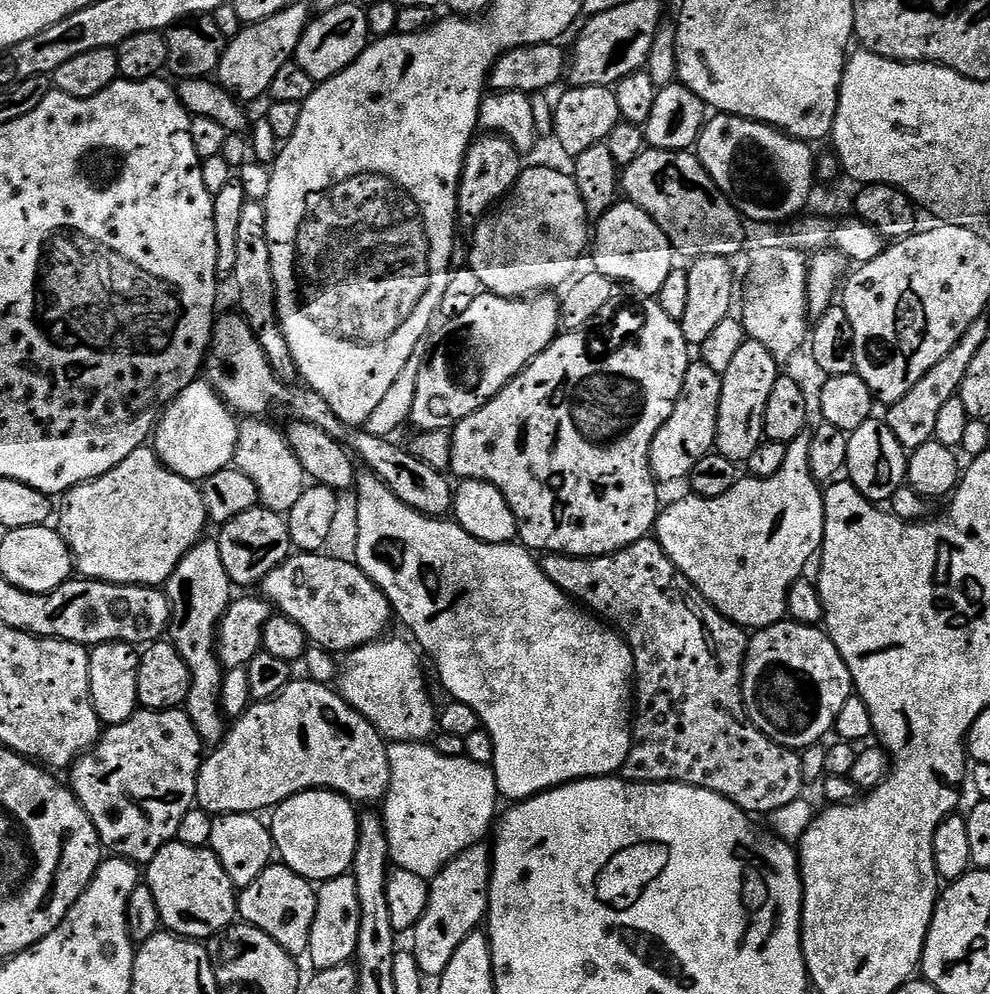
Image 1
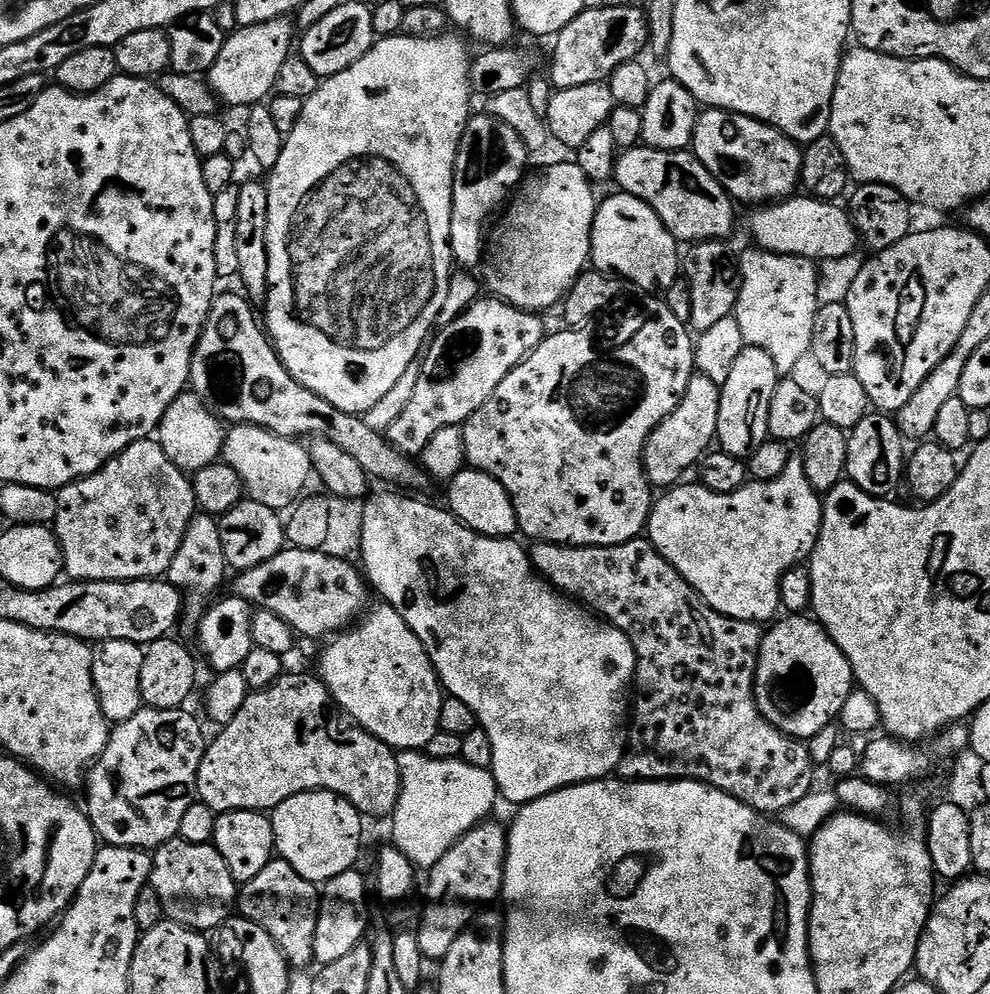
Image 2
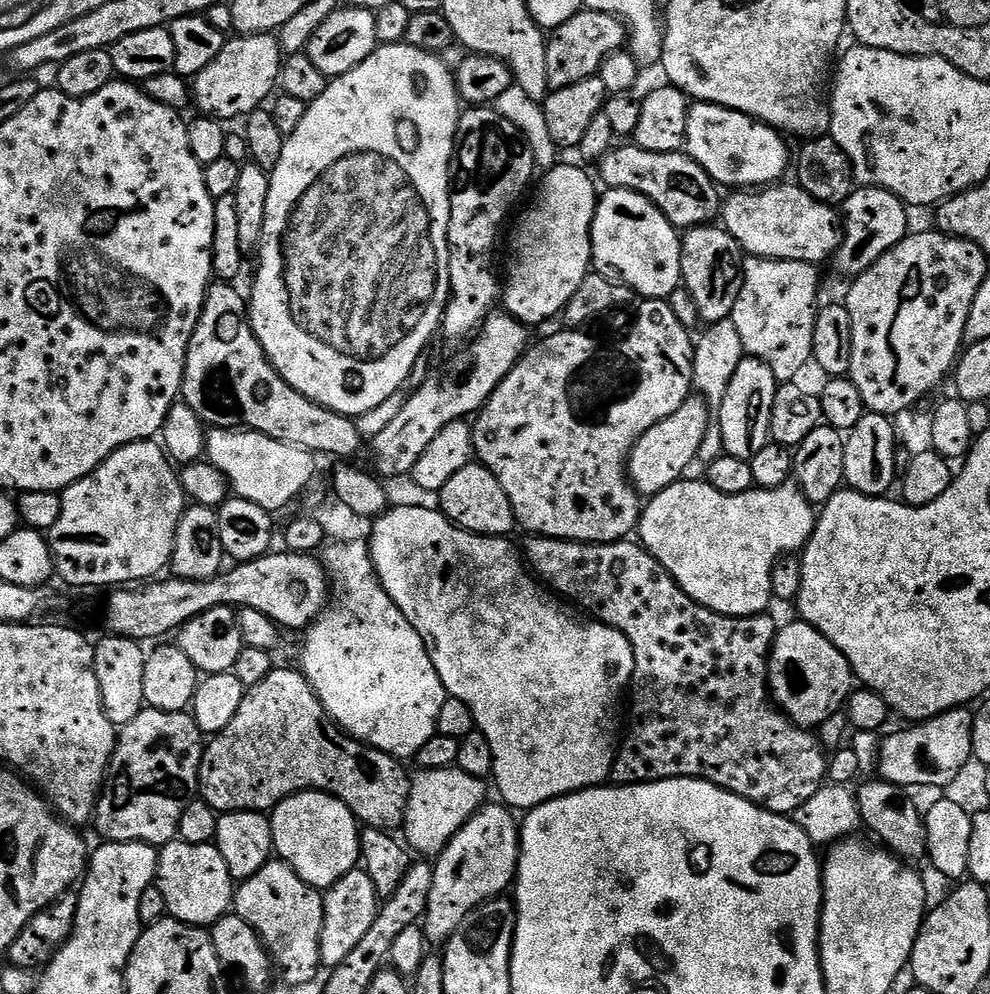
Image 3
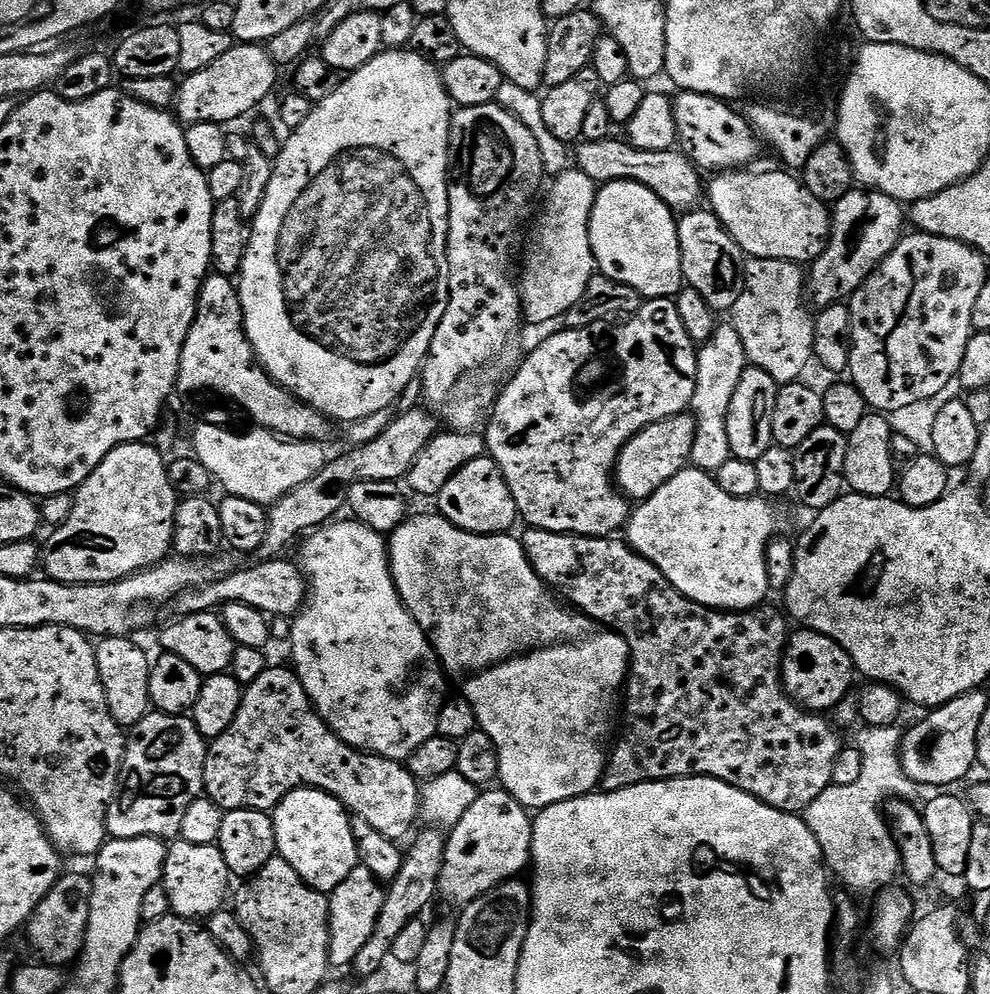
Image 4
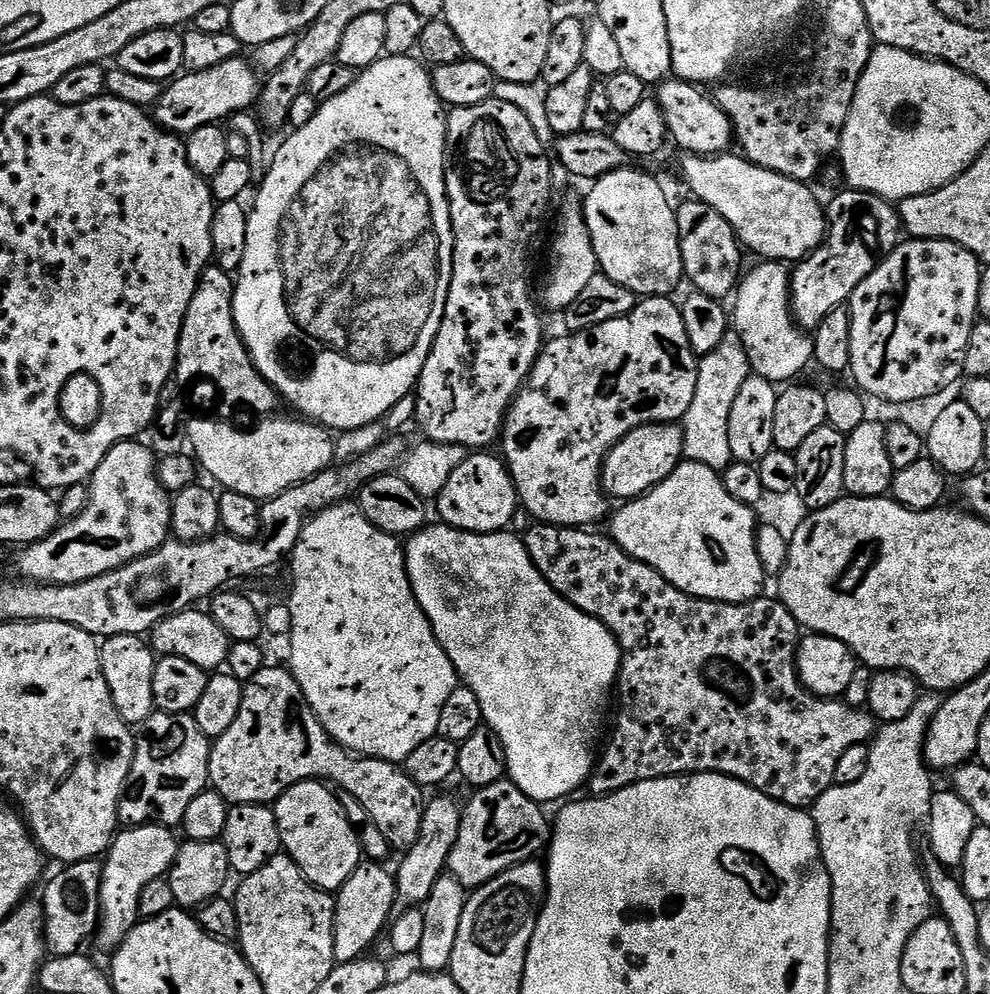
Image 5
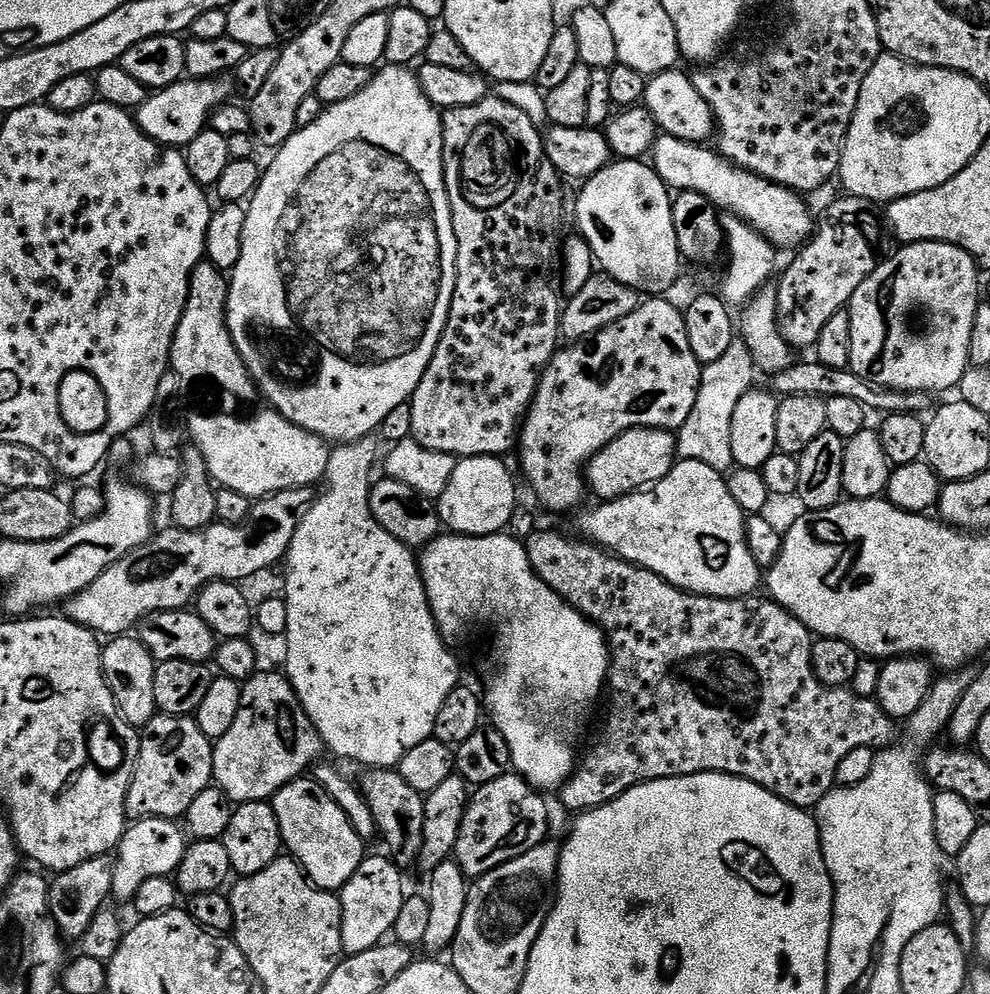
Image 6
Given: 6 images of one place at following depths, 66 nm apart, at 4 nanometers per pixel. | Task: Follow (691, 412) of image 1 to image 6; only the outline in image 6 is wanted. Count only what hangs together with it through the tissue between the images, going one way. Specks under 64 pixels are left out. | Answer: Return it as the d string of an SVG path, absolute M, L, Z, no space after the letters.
M631 428L610 442L586 465L586 488L600 502L617 500L632 492L647 490L678 463L677 433L667 428Z

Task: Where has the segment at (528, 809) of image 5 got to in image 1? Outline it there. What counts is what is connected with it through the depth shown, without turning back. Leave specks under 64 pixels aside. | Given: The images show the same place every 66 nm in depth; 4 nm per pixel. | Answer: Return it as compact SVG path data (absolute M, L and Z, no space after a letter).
M481 842L458 854L430 881L430 902L426 914L410 933L410 950L426 978L439 978L450 966L454 950L466 942L470 933L485 923L488 915L488 891L492 881L492 854L487 843Z

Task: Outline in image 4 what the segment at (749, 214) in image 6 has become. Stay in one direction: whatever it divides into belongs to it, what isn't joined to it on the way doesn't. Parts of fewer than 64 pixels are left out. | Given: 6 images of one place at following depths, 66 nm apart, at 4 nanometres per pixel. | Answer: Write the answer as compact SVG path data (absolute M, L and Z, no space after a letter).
M729 170L713 175L710 183L706 188L706 200L709 204L711 211L716 213L716 216L722 222L724 229L734 238L734 242L738 242L738 246L743 250L745 257L756 257L758 259L784 259L792 260L795 262L811 262L817 260L822 253L826 250L828 245L828 237L832 235L832 217L830 215L830 208L827 203L820 201L806 188L803 179L797 178L796 180L791 171L779 170L780 172L752 172L756 170Z

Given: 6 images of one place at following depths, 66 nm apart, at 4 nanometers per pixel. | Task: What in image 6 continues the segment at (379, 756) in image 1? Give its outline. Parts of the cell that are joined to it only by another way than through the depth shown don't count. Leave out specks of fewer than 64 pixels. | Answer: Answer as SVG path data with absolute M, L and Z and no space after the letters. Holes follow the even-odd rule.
M280 670L257 672L255 676L243 681L238 718L234 718L234 723L230 725L230 730L226 730L223 738L215 741L212 750L212 778L215 787L222 789L228 799L236 804L245 804L251 800L271 801L279 788L292 780L301 779L307 773L304 771L308 767L309 771L321 759L320 752L324 751L324 741L304 713L287 675ZM377 768L363 773L364 784L362 791L365 802L374 814L376 831L379 839L389 848L390 858L400 865L401 869L415 865L420 859L422 850L422 818L424 817L424 796L409 786L406 778L400 776L399 771Z

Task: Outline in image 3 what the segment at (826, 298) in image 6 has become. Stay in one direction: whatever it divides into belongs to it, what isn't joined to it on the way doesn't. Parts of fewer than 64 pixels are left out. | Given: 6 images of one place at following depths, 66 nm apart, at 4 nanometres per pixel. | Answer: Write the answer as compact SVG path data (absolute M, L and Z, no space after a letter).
M860 186L851 192L842 205L842 227L844 241L834 257L834 265L847 278L862 275L867 268L874 266L894 246L909 235L908 212L903 200L881 188Z

